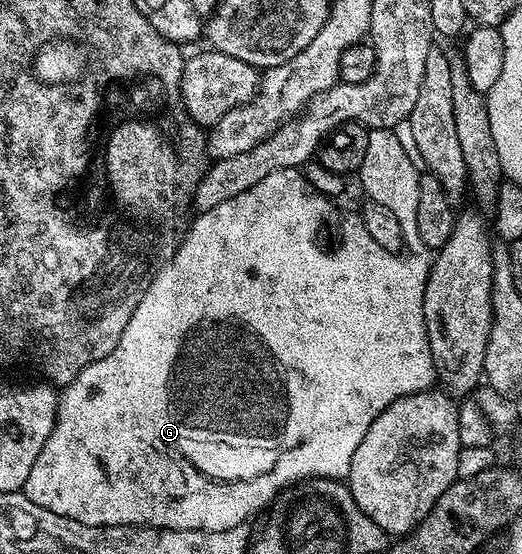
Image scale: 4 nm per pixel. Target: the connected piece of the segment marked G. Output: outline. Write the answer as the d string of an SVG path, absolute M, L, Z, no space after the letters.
M277 169L272 175L264 175L264 179L260 179L260 183L256 183L248 191L240 191L240 195L236 195L232 199L224 199L224 203L220 203L220 207L198 213L195 216L195 221L193 218L189 222L174 257L162 266L152 279L148 291L144 291L136 311L132 311L132 319L128 319L128 327L124 327L124 335L120 335L120 343L116 343L116 347L108 355L104 355L104 359L84 367L84 371L80 371L80 375L76 375L76 379L72 379L72 383L61 390L58 399L58 418L52 427L52 435L48 435L48 443L44 443L44 451L40 451L40 455L36 455L36 463L32 463L32 471L28 471L24 490L26 497L32 499L32 503L36 503L48 511L56 511L56 515L71 517L80 523L89 525L145 525L155 529L228 531L232 527L249 522L251 520L249 517L257 509L265 510L287 485L292 485L295 481L301 481L307 477L349 478L352 455L356 455L356 447L360 447L360 439L364 439L364 435L368 435L368 427L372 427L374 420L396 399L400 399L407 393L420 393L429 390L433 386L430 384L434 381L436 366L424 327L424 287L430 274L432 257L429 252L425 253L423 257L413 257L409 252L399 255L397 252L384 248L372 239L372 235L368 235L364 223L357 216L341 222L344 231L341 247L336 247L330 255L324 255L315 246L313 237L317 221L331 220L330 204L332 204L331 198L318 192L298 169Z

